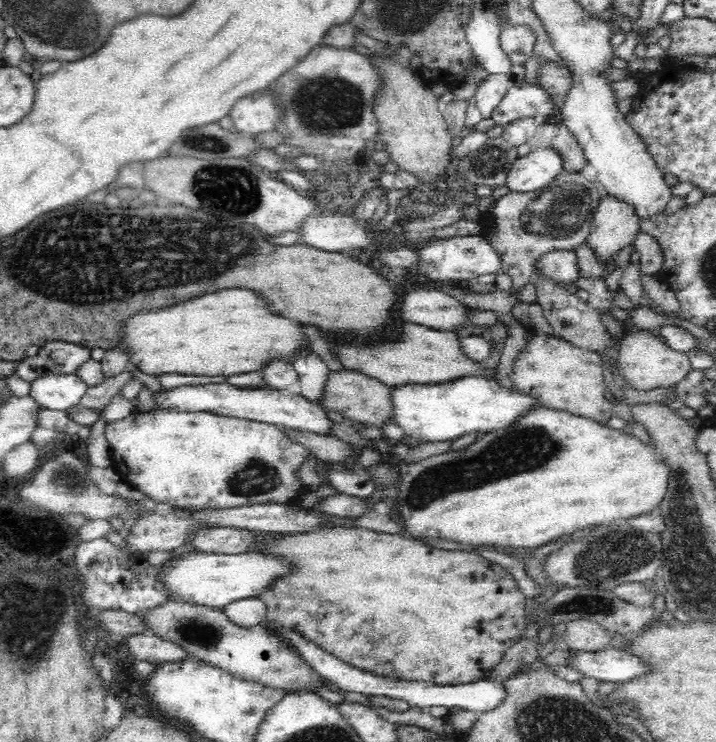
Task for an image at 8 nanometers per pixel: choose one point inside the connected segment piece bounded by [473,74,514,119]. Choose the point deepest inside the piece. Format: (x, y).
(490, 91)

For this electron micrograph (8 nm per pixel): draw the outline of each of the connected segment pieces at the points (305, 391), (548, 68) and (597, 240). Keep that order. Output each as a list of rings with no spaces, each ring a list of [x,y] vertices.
[[[309,349],[299,353],[290,363],[297,374],[296,389],[306,399],[317,402],[323,393],[322,389],[329,371],[326,361]]]
[[[542,59],[537,72],[539,86],[548,91],[552,101],[561,104],[571,88],[572,73],[562,67],[557,67],[554,62]]]
[[[608,195],[595,207],[587,245],[599,262],[610,265],[620,250],[624,250],[640,231],[636,207]]]

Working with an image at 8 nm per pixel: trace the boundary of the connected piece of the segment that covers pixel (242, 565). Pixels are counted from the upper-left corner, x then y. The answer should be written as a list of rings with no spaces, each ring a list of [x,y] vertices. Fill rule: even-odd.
[[[194,551],[183,553],[172,553],[166,562],[157,566],[160,570],[159,581],[163,587],[173,596],[175,600],[186,602],[192,606],[208,606],[214,610],[236,602],[243,598],[250,598],[262,592],[270,581],[277,576],[282,576],[290,569],[290,563],[278,561],[277,558],[270,558],[263,554],[254,554],[251,551],[242,554],[204,554]]]

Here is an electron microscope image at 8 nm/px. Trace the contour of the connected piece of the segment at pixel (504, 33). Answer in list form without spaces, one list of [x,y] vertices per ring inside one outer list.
[[[511,24],[501,30],[499,45],[512,64],[522,65],[528,56],[532,56],[533,34],[527,26]]]

